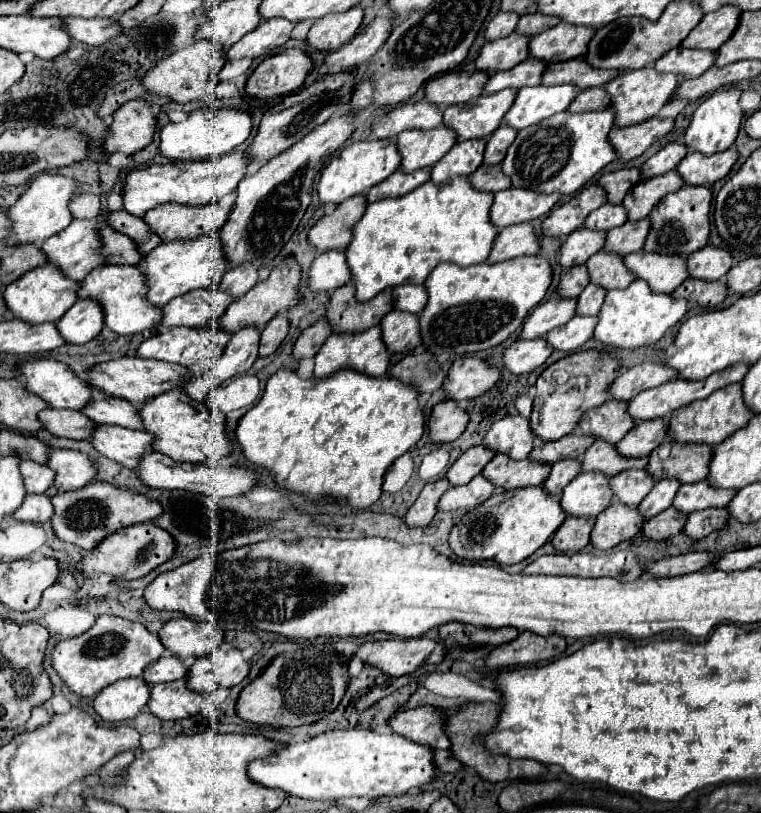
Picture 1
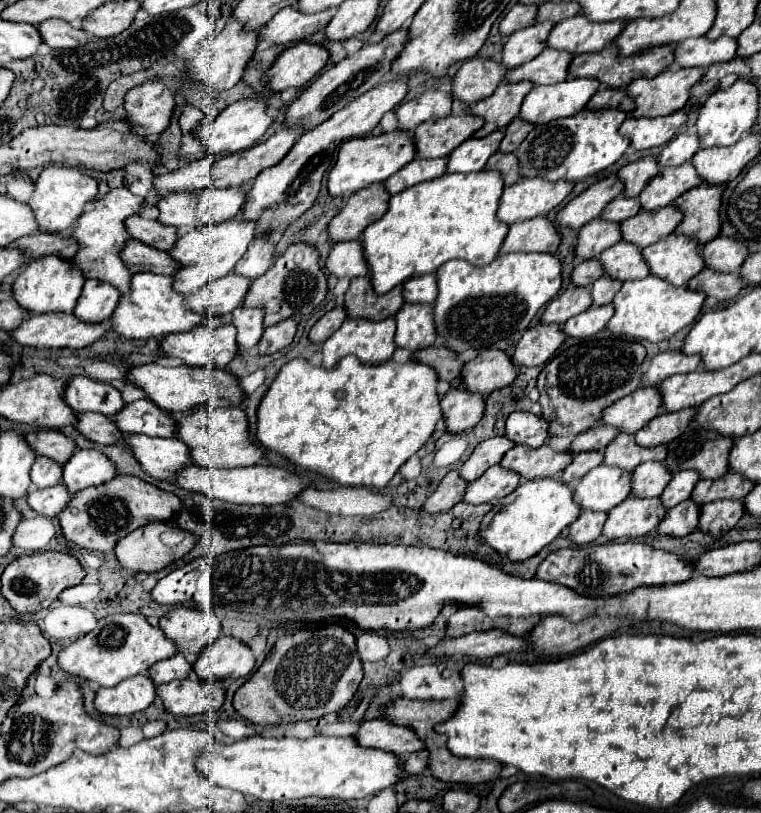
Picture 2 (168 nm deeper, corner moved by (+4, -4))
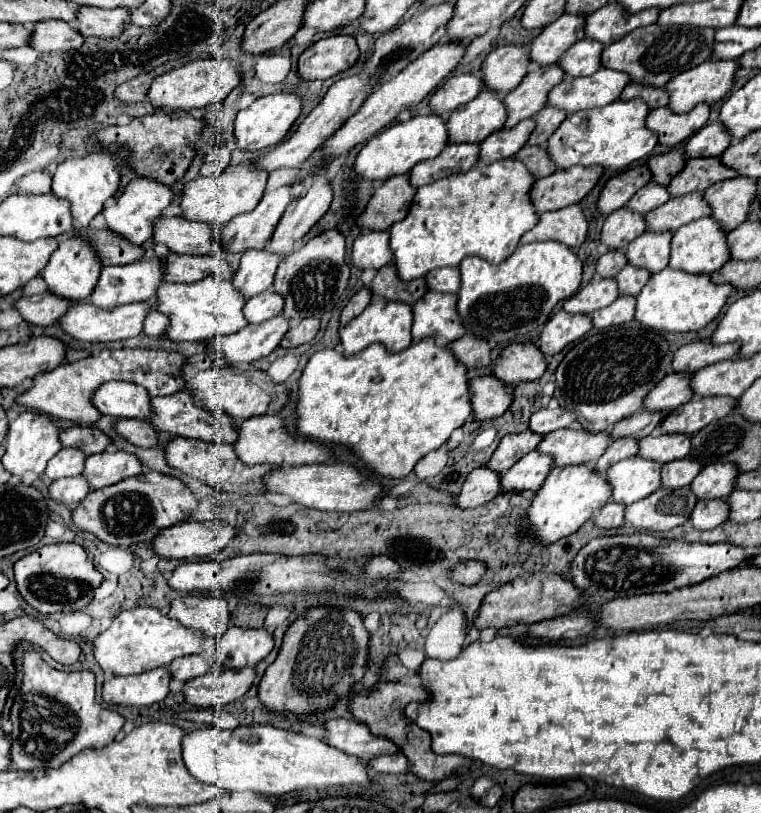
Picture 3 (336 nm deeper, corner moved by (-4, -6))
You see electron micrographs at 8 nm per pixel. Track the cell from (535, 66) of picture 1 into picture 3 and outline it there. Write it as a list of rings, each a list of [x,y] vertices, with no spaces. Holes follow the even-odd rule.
[[[581,39],[563,53],[563,57],[559,61],[559,67],[569,77],[593,75],[599,69],[601,51],[603,51],[603,45],[599,45],[597,41]]]

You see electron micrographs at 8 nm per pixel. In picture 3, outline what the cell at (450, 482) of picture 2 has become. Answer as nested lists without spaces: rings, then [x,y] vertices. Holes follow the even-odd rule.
[[[477,467],[473,469],[459,495],[457,495],[457,507],[461,509],[469,509],[469,507],[479,507],[487,501],[491,501],[497,493],[499,493],[499,477],[495,471],[489,471],[487,467]]]

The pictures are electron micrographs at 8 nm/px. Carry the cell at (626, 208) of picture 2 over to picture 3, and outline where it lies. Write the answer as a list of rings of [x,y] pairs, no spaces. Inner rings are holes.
[[[647,183],[643,189],[639,189],[639,191],[631,197],[631,201],[629,201],[625,207],[631,209],[631,211],[635,211],[635,213],[641,213],[641,215],[643,215],[643,213],[649,213],[651,209],[667,203],[669,199],[671,199],[671,197],[669,197],[669,193],[667,193],[665,187],[655,185],[655,183]]]

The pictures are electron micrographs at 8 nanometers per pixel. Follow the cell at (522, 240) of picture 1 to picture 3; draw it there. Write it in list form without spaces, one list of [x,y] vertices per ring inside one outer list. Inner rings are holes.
[[[579,205],[547,211],[539,215],[539,223],[521,237],[521,245],[535,241],[559,241],[571,249],[577,249],[587,235],[587,221]]]

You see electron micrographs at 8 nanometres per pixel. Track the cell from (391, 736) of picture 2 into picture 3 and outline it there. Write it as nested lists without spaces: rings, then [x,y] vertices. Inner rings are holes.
[[[331,719],[325,723],[329,737],[327,743],[341,749],[347,755],[371,761],[381,755],[393,755],[399,747],[385,737],[375,737],[367,725],[355,719]]]

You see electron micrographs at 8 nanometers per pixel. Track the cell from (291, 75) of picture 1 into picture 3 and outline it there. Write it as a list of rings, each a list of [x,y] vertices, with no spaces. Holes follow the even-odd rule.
[[[333,35],[327,39],[319,39],[311,47],[307,47],[297,63],[299,77],[305,81],[325,81],[347,67],[351,67],[359,57],[359,47],[353,37]]]

